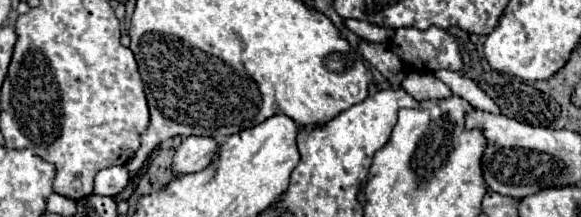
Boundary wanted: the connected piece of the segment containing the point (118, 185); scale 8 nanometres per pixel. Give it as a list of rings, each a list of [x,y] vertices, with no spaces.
[[[110,166],[104,168],[96,174],[96,182],[94,182],[94,194],[100,196],[116,196],[120,194],[130,182],[130,174],[124,166]]]

